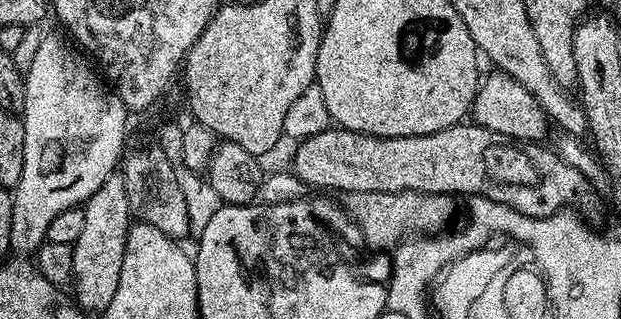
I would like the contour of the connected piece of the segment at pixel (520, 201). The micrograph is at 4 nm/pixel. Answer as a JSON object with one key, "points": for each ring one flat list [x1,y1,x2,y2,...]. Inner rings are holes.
{"points":[[466,125,449,126,424,136,391,138,331,128,303,138,295,145,298,147,294,150,292,173,305,187,316,186,320,192,343,190,346,196,405,190,451,196,466,194,490,198,533,218,543,218,573,206,583,215,597,208,599,195,590,181,563,160,557,149,545,150,542,144,492,140,488,128]]}

